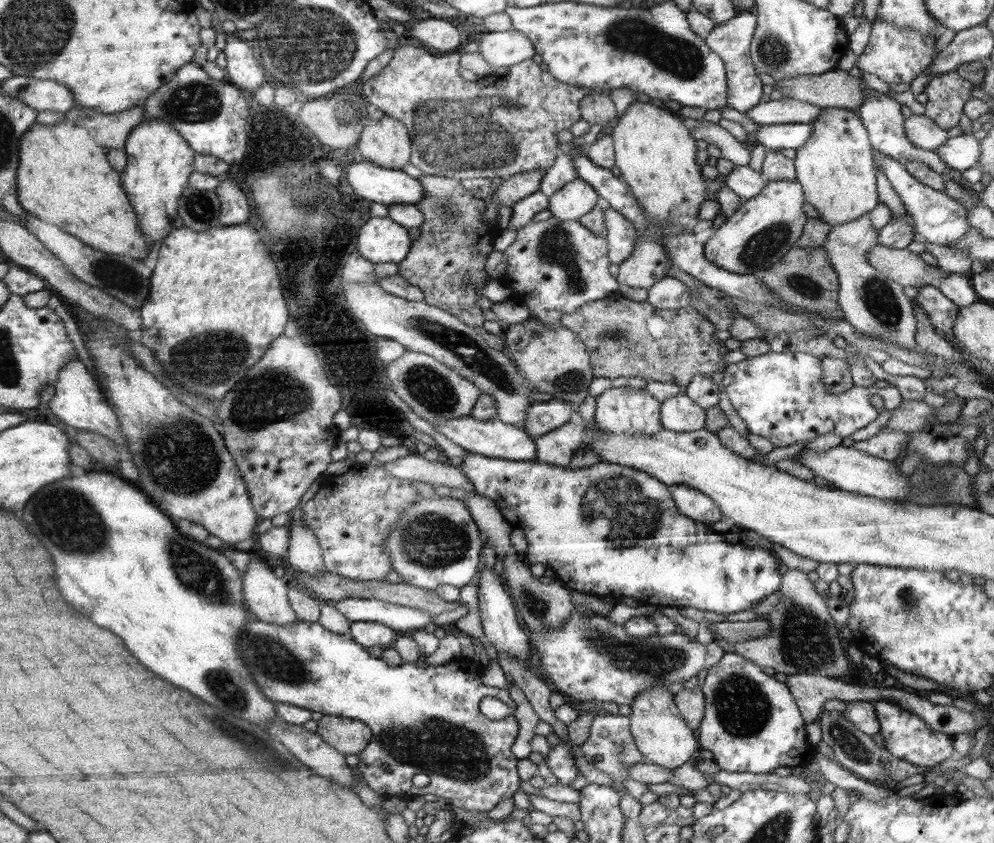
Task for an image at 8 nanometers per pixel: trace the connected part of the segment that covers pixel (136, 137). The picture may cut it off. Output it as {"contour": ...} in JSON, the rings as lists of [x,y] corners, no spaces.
{"contour":[[[144,121],[136,126],[128,134],[123,150],[127,153],[127,168],[120,171],[123,188],[135,207],[140,230],[144,230],[155,251],[164,236],[171,234],[172,222],[178,216],[178,198],[195,171],[195,151],[176,128],[161,121]]]}

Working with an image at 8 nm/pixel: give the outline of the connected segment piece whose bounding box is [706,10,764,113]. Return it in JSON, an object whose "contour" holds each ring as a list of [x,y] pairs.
{"contour":[[[752,10],[735,15],[725,24],[716,25],[707,37],[707,46],[724,61],[728,78],[728,103],[733,109],[746,113],[758,107],[762,100],[762,80],[758,77],[757,68],[751,58],[751,42],[754,40],[758,18]]]}

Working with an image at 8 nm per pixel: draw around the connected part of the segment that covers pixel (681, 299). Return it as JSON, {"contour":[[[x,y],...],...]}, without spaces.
{"contour":[[[666,277],[648,288],[646,302],[660,310],[676,310],[691,304],[690,289],[675,277]]]}

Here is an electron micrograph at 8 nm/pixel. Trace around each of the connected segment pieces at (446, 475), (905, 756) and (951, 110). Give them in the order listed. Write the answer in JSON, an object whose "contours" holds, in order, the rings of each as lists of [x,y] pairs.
{"contours":[[[[411,452],[402,458],[394,460],[392,463],[377,462],[372,460],[373,466],[381,467],[392,477],[401,479],[423,482],[432,485],[434,488],[437,485],[442,485],[451,490],[466,490],[467,492],[475,492],[470,481],[466,479],[457,467],[450,465],[447,459],[439,460],[437,462],[428,462],[423,455],[416,452]]],[[[876,700],[873,702],[876,716],[880,721],[880,736],[886,743],[886,749],[896,758],[905,760],[916,766],[932,768],[946,760],[952,750],[952,736],[935,732],[927,722],[917,714],[908,711],[900,702],[890,700]]],[[[956,71],[932,78],[923,91],[928,96],[923,116],[930,118],[944,130],[956,127],[966,101],[972,98],[973,89],[974,84]]]]}

